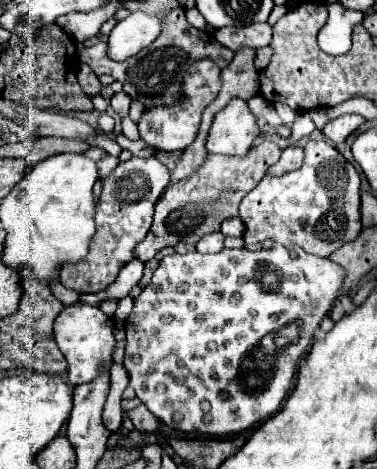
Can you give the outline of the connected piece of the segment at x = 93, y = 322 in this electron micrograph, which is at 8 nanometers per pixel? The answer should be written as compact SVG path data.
M87 303L69 305L55 319L55 343L69 363L69 383L81 385L93 381L99 375L99 365L111 365L111 355L115 347L113 319L107 317L99 307Z

